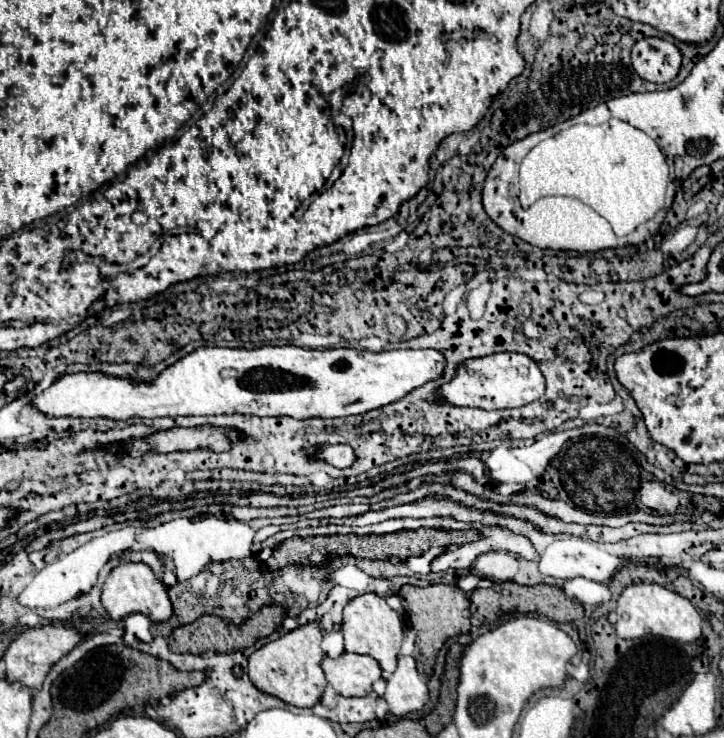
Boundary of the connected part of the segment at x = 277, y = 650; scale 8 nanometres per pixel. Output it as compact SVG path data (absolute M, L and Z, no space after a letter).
M310 621L286 635L266 643L248 657L248 677L256 689L276 695L296 707L312 707L326 689L326 677L320 667L324 651L320 647L322 631L316 621Z

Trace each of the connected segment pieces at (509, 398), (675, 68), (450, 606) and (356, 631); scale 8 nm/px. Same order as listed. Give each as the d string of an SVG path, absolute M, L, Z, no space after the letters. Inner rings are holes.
M494 353L486 357L466 359L456 375L444 383L436 395L454 407L480 407L480 409L508 409L522 407L536 401L544 393L544 377L538 365L522 353Z
M644 37L632 47L632 67L646 81L670 83L682 67L682 53L664 37Z
M404 585L398 591L398 597L402 601L402 607L408 613L410 625L416 631L416 651L414 659L418 663L418 671L424 675L432 673L436 653L444 645L448 637L468 633L470 631L470 611L468 611L468 597L466 593L456 585L428 585L428 587L414 587Z
M362 593L354 597L344 607L344 621L342 621L342 635L346 651L350 653L364 653L374 657L382 669L394 671L396 669L396 657L400 655L400 645L404 639L404 625L400 615L390 609L384 597L376 593Z

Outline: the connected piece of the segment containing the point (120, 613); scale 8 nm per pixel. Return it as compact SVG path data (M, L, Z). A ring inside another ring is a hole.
M126 561L114 567L102 587L102 605L108 617L118 619L118 621L130 613L144 613L152 621L166 621L172 615L172 605L170 605L166 585L154 575L154 571L146 563Z

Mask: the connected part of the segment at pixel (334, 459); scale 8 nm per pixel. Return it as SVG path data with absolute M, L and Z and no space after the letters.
M324 445L318 451L318 457L324 459L324 461L328 461L328 463L332 463L338 469L344 469L344 467L352 465L354 451L348 445Z

